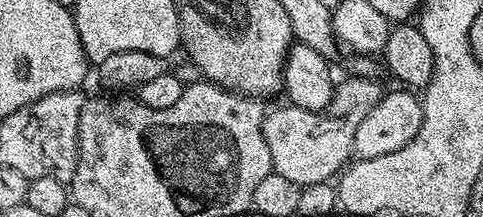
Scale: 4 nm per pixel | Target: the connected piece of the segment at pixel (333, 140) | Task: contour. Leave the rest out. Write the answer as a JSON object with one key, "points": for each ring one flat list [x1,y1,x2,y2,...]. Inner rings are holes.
{"points":[[347,75,347,80,337,85,332,102,325,112,300,110,293,106,270,108,262,129,264,142,268,142,268,154,272,154,272,171,288,182,296,182,302,188,316,182,330,182,351,163,356,129,364,122,364,114,380,103,384,88,378,80]]}

